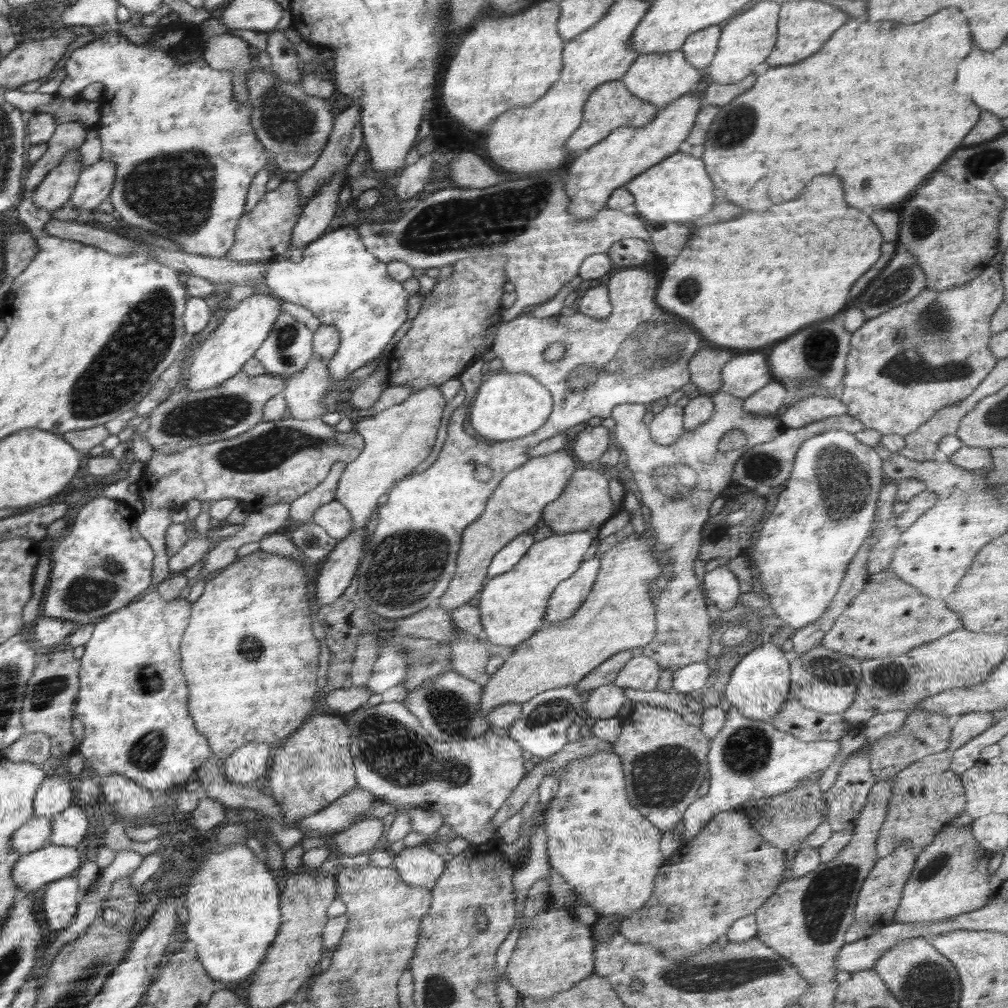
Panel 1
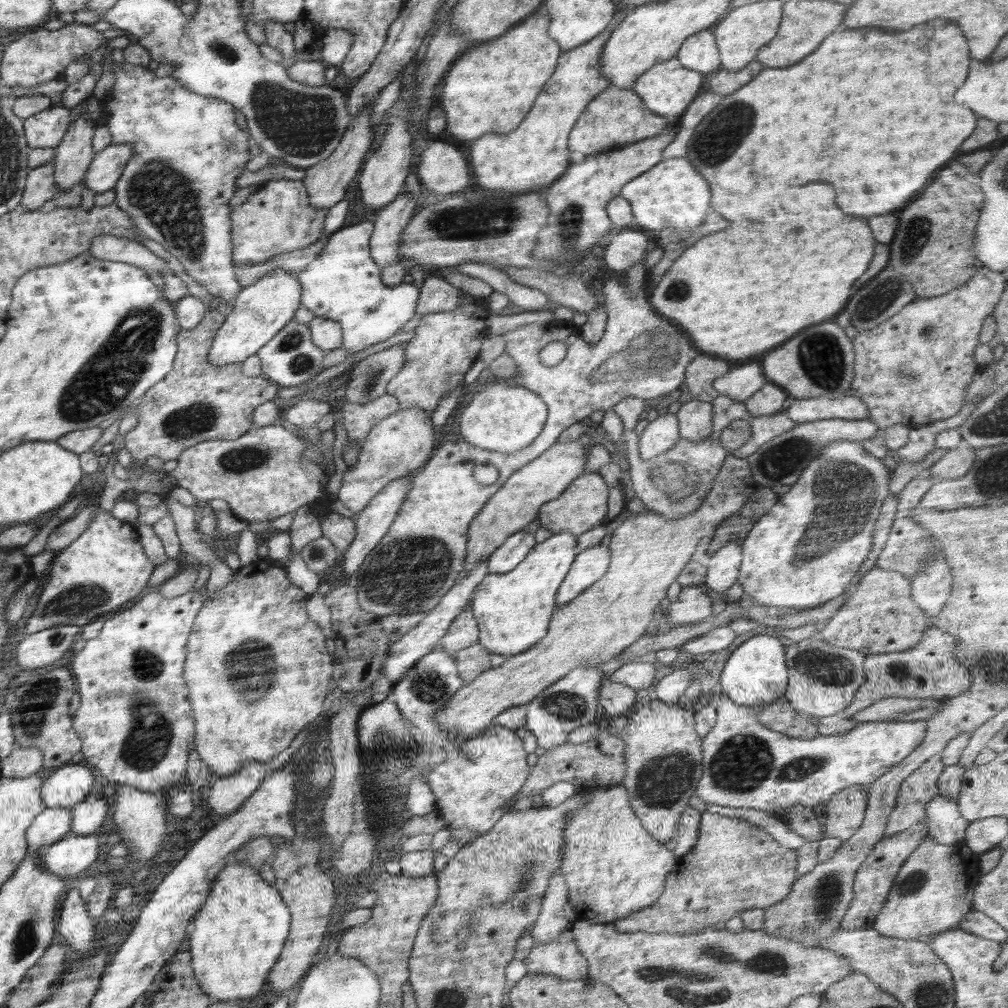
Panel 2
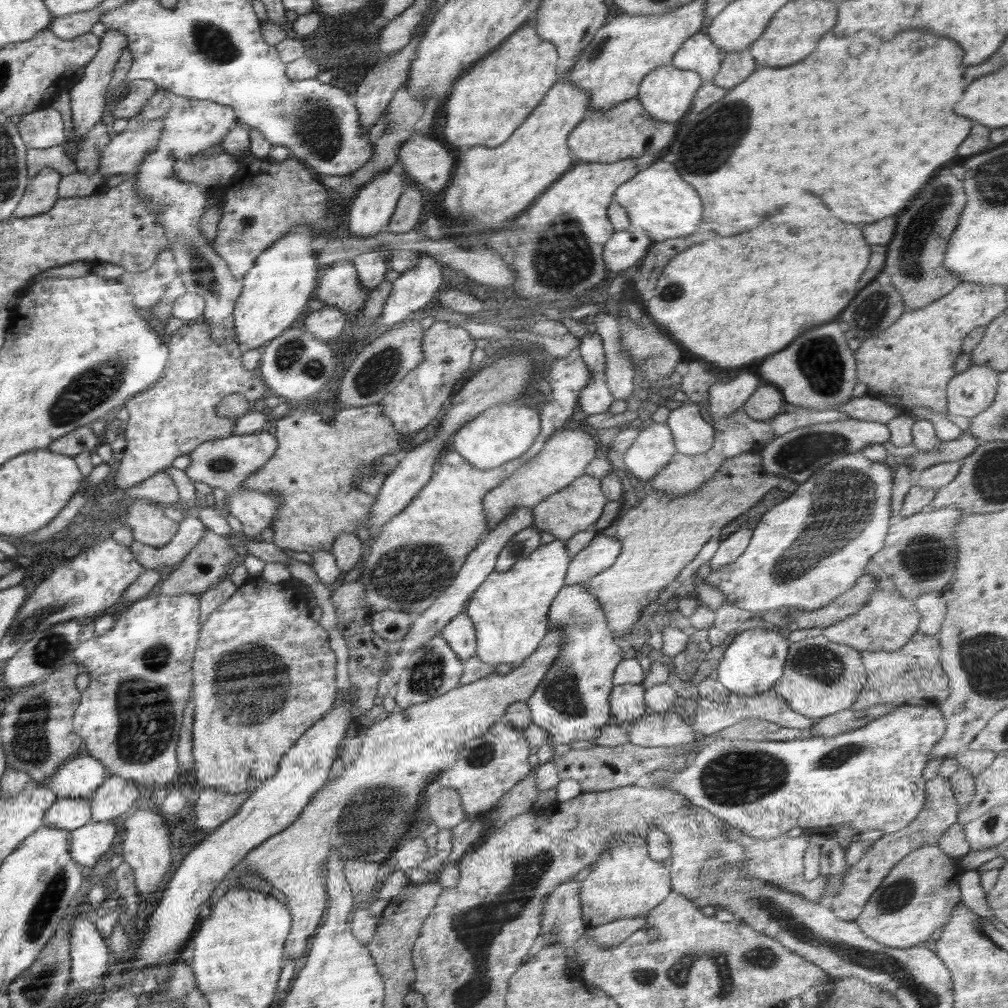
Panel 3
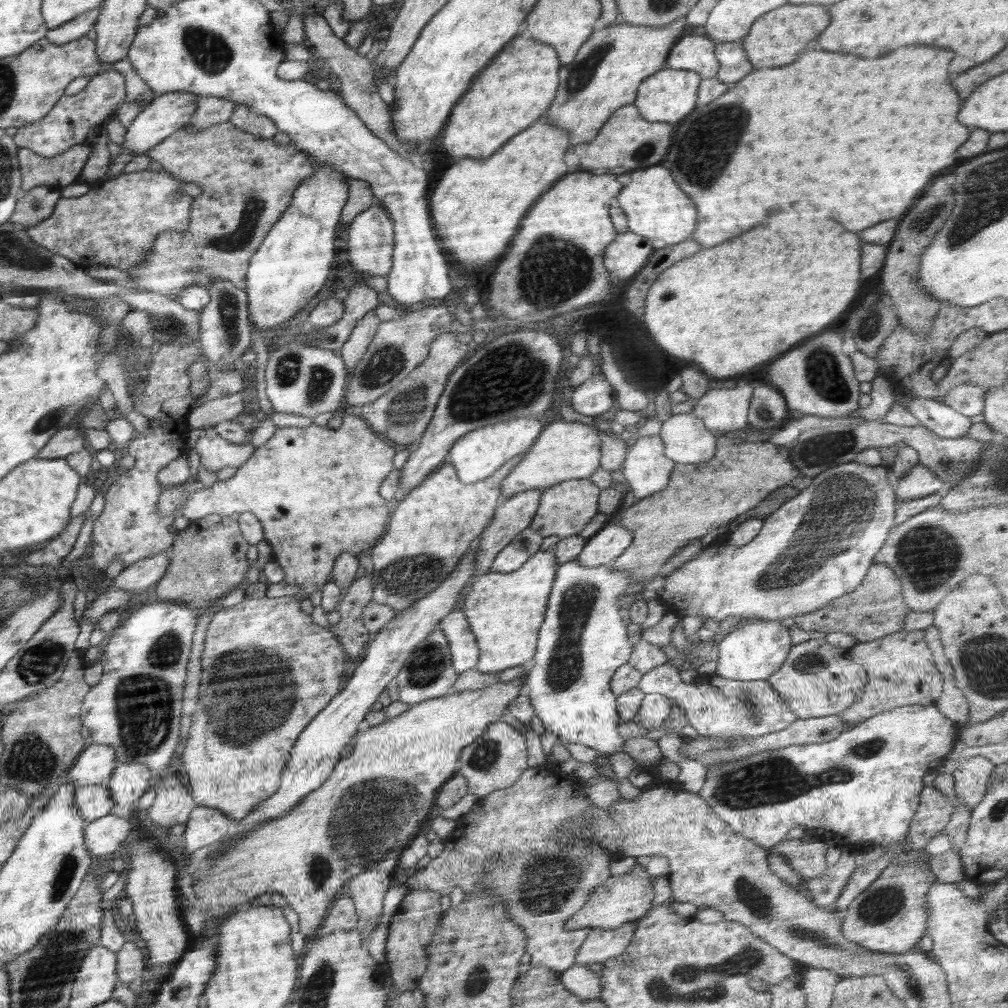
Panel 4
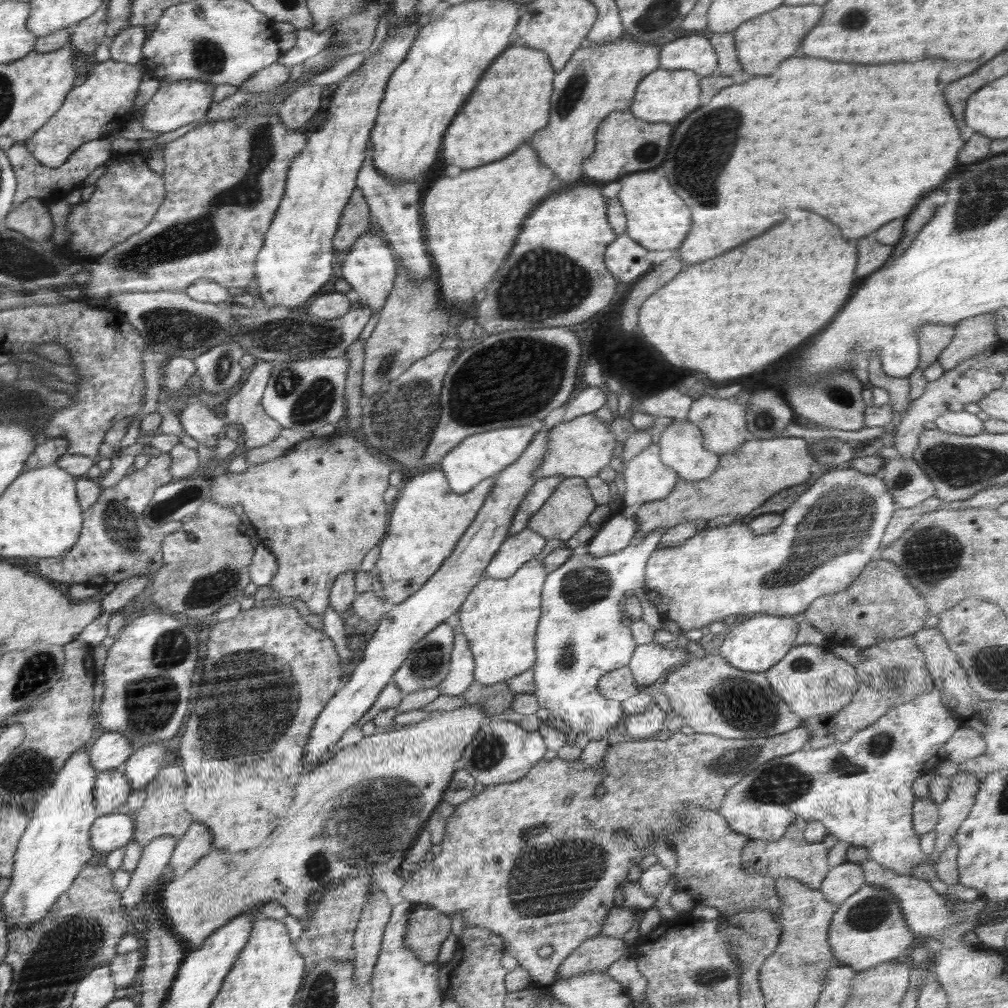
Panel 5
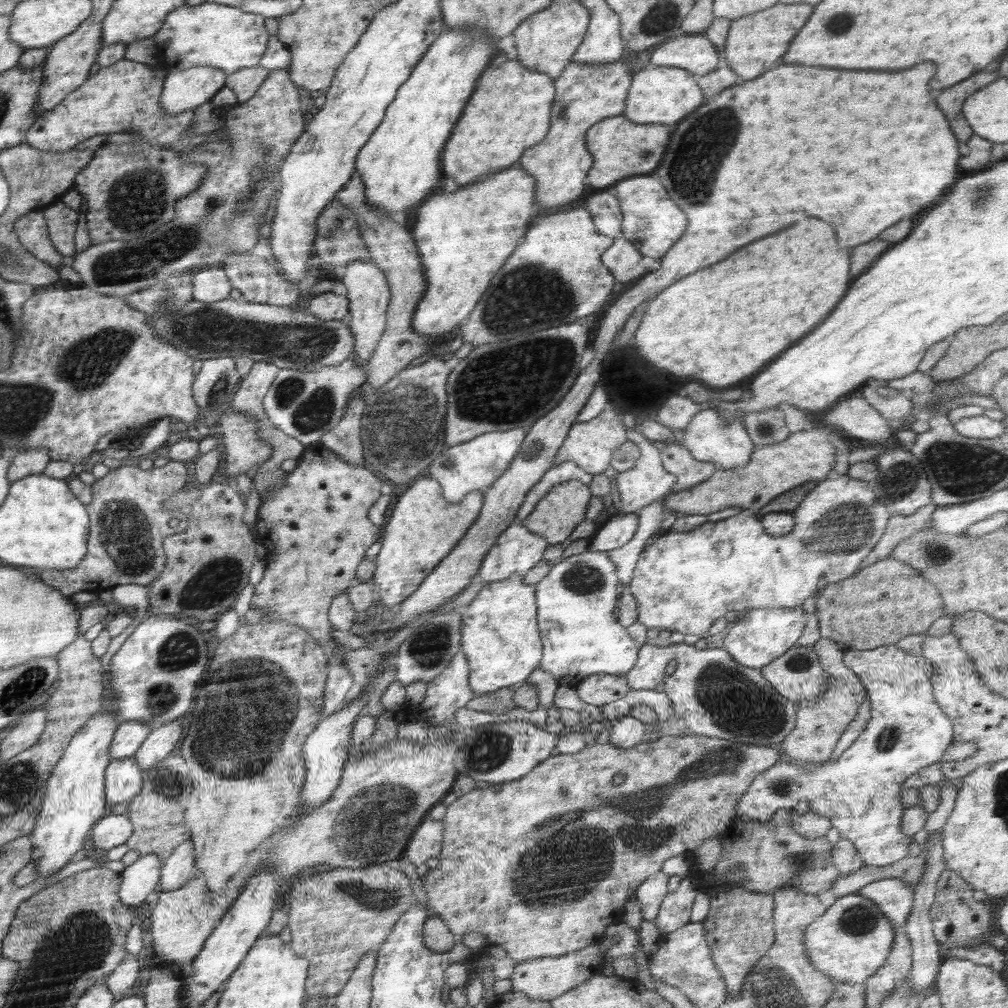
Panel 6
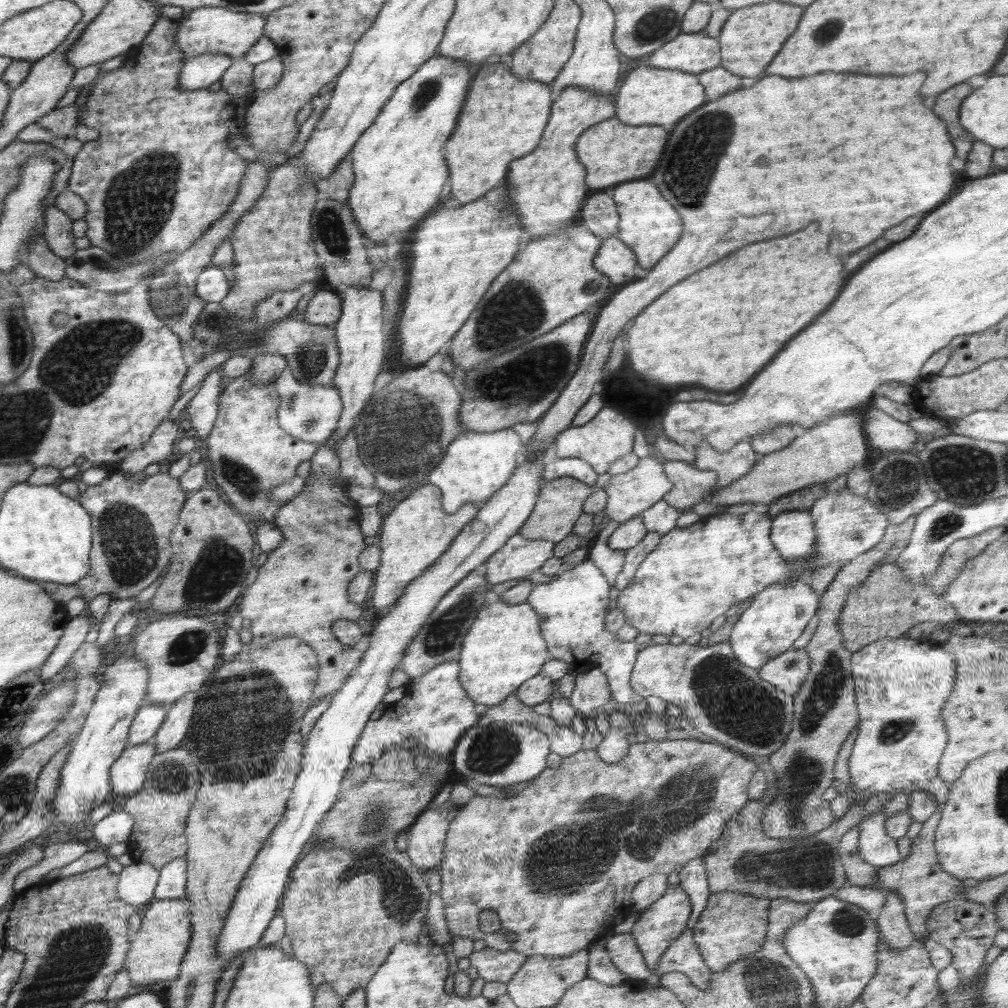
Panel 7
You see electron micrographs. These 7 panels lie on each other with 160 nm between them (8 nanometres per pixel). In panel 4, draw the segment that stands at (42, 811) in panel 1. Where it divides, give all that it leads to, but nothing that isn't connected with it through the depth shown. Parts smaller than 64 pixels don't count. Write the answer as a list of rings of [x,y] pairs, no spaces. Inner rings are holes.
[[[87,744],[71,765],[62,781],[70,781],[76,788],[89,784],[104,784],[117,764],[112,746]]]

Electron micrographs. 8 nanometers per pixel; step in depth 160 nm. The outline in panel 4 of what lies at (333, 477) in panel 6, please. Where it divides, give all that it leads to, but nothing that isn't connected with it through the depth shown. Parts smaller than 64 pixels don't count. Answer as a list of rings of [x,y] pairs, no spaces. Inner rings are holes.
[[[344,415],[342,420],[342,425],[334,430],[330,427],[320,427],[311,423],[310,427],[299,428],[299,427],[283,427],[278,428],[276,433],[266,444],[258,448],[257,453],[254,454],[252,458],[241,469],[232,475],[225,481],[216,481],[210,488],[205,488],[194,494],[190,494],[190,497],[184,501],[183,508],[179,510],[180,516],[185,516],[189,518],[190,521],[198,521],[204,519],[211,514],[217,514],[220,516],[230,517],[234,512],[251,512],[256,518],[259,518],[263,528],[264,536],[263,538],[272,546],[274,561],[282,567],[284,570],[284,582],[286,584],[297,584],[310,595],[315,590],[323,590],[324,585],[332,577],[332,568],[334,567],[334,562],[338,559],[338,556],[343,552],[349,552],[350,554],[355,554],[358,558],[359,554],[366,552],[366,550],[371,550],[376,545],[376,540],[374,538],[380,538],[384,528],[386,528],[386,522],[390,518],[390,509],[388,508],[388,502],[384,502],[379,495],[380,485],[382,481],[392,472],[392,458],[396,454],[396,448],[394,448],[394,443],[386,442],[382,440],[380,436],[376,436],[370,428],[368,428],[368,420],[366,418],[357,417],[357,415]]]

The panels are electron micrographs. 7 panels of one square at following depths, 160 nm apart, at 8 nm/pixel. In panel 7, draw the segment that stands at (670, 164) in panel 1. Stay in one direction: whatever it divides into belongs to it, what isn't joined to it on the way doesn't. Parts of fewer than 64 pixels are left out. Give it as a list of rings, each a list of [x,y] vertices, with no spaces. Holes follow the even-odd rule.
[[[648,180],[620,184],[614,190],[613,199],[619,214],[619,229],[615,235],[634,251],[638,266],[650,270],[679,241],[682,220],[678,212]]]

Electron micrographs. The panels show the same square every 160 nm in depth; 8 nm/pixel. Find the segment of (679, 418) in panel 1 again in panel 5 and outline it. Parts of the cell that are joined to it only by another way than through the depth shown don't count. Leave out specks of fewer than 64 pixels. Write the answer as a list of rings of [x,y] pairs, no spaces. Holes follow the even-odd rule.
[[[652,444],[625,464],[626,492],[622,501],[625,507],[662,501],[676,486],[679,476],[660,461],[660,452],[658,444]]]

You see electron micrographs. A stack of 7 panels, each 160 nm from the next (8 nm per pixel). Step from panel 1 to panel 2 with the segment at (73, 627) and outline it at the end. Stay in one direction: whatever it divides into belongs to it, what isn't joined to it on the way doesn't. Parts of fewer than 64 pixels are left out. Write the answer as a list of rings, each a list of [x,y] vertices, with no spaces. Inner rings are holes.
[[[62,625],[28,634],[26,639],[13,646],[11,654],[21,668],[20,673],[48,666],[52,660],[60,660],[72,646],[78,632],[78,625]]]

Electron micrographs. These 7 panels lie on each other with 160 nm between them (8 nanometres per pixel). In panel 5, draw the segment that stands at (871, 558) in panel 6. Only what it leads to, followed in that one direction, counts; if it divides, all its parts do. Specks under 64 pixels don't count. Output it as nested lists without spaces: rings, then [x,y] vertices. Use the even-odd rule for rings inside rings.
[[[932,496],[913,508],[895,509],[884,536],[881,538],[882,544],[890,546],[893,542],[896,542],[902,536],[902,533],[906,532],[921,516],[941,508],[941,502],[942,500]]]

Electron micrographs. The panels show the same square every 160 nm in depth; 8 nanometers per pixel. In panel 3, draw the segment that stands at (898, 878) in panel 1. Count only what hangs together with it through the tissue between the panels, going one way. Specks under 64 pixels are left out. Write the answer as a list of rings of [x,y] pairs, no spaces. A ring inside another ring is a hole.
[[[937,774],[934,778],[927,780],[924,808],[919,815],[902,830],[883,834],[882,838],[879,838],[869,851],[849,868],[847,875],[843,878],[841,889],[837,890],[837,896],[831,901],[831,912],[840,920],[856,920],[862,914],[868,898],[880,888],[883,878],[886,878],[890,869],[909,852],[925,845],[935,844],[948,827],[957,822],[957,815],[957,799],[949,778]]]

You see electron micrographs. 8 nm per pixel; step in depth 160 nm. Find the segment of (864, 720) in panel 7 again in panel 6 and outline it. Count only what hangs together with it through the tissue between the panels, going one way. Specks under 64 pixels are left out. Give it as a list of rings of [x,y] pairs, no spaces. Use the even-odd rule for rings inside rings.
[[[895,644],[894,645],[884,645],[876,647],[872,650],[845,650],[843,656],[843,663],[860,679],[863,684],[865,691],[867,692],[867,700],[870,701],[870,707],[872,707],[871,717],[869,718],[868,724],[865,729],[859,734],[859,737],[836,759],[832,757],[826,762],[816,762],[818,767],[811,773],[808,771],[802,771],[802,769],[793,763],[780,763],[777,762],[774,766],[768,768],[768,770],[762,771],[746,789],[746,792],[738,799],[736,803],[735,819],[737,822],[742,820],[756,821],[757,823],[763,823],[769,821],[773,814],[778,812],[780,809],[792,809],[801,800],[806,800],[810,802],[810,811],[813,813],[828,817],[831,820],[831,825],[839,830],[839,836],[842,838],[847,838],[852,841],[854,848],[861,854],[864,865],[872,866],[886,866],[892,864],[893,862],[900,861],[906,858],[910,853],[908,853],[908,845],[912,840],[912,837],[905,837],[901,834],[901,816],[903,813],[903,806],[900,803],[900,791],[902,789],[902,782],[906,780],[913,773],[934,764],[935,762],[941,762],[942,755],[944,751],[953,742],[953,724],[950,719],[942,712],[936,703],[933,691],[932,678],[935,675],[934,667],[931,662],[927,660],[923,655],[911,655],[903,650],[900,650]]]

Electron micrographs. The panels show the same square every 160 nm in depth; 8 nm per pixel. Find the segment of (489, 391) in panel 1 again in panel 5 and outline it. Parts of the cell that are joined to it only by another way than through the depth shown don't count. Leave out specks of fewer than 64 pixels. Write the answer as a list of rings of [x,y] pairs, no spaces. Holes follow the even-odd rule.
[[[514,426],[490,430],[483,434],[474,434],[455,446],[441,459],[437,468],[446,475],[450,490],[456,494],[464,494],[476,487],[481,480],[499,474],[512,465],[523,453],[536,435],[536,428],[529,426]]]

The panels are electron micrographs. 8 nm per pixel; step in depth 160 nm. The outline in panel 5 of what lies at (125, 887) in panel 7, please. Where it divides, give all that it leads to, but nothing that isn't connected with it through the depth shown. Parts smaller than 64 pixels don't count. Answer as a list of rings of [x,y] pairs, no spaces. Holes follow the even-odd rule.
[[[161,836],[143,847],[139,863],[131,872],[130,883],[120,896],[123,906],[133,908],[167,878],[167,864],[178,841],[173,836]]]

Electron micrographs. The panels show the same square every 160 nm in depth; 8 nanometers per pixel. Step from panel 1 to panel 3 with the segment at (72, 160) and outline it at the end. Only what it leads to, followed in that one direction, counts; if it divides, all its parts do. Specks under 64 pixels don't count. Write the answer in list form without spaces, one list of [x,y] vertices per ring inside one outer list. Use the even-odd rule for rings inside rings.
[[[116,29],[105,30],[105,35],[102,37],[102,46],[93,60],[85,66],[85,71],[82,80],[75,83],[70,90],[71,110],[74,122],[74,136],[72,137],[73,145],[78,140],[78,136],[86,134],[93,128],[95,124],[101,122],[102,112],[104,112],[104,105],[106,98],[106,90],[111,82],[113,70],[118,59],[123,56],[123,52],[127,48],[128,39],[122,31]]]

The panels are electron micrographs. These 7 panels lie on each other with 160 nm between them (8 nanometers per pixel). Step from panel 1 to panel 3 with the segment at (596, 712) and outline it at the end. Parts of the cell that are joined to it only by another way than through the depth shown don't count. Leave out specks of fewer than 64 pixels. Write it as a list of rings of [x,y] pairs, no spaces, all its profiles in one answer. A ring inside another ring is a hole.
[[[624,684],[613,686],[608,706],[614,721],[628,724],[648,713],[645,701],[645,688],[640,685]]]

